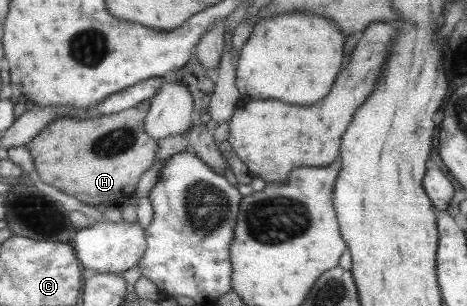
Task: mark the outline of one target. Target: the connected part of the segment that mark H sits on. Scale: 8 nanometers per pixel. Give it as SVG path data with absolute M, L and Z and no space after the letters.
M144 99L136 107L98 118L56 118L25 145L32 154L35 174L44 183L53 185L88 206L102 207L129 200L142 174L154 163L159 147L159 141L144 130L144 119L150 105L151 99Z

